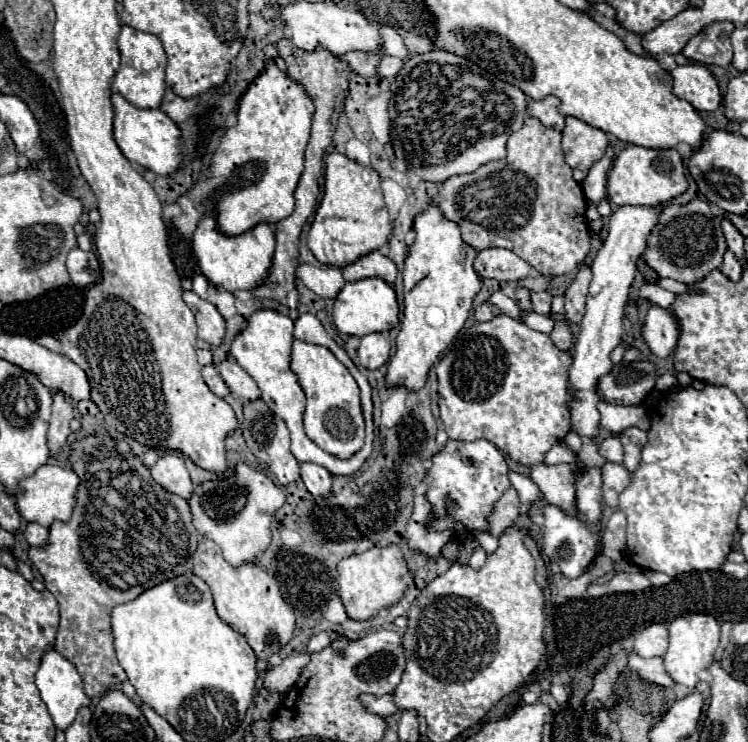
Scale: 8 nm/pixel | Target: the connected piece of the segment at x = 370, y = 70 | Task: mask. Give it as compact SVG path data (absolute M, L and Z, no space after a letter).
M381 48L381 50L375 50L375 54L363 54L363 52L355 50L355 52L347 52L347 54L343 54L341 60L349 62L349 66L351 66L353 72L357 72L357 74L369 78L369 76L375 74L381 56L383 56L383 48Z

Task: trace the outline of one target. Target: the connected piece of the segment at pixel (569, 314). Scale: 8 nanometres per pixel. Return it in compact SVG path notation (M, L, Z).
M583 264L573 282L565 290L565 318L571 324L579 324L585 314L585 296L591 282L591 266Z

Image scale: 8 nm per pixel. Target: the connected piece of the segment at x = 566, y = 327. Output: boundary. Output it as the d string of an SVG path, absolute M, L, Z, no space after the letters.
M557 320L553 332L549 334L551 342L555 342L555 346L563 352L567 352L573 344L573 332L571 332L571 324L567 320Z

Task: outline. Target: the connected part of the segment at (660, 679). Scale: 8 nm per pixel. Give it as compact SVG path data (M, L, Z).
M629 654L627 666L629 666L631 672L639 674L647 682L653 682L653 684L659 684L659 686L667 686L667 688L675 686L671 676L665 672L661 658L641 658L637 654Z

